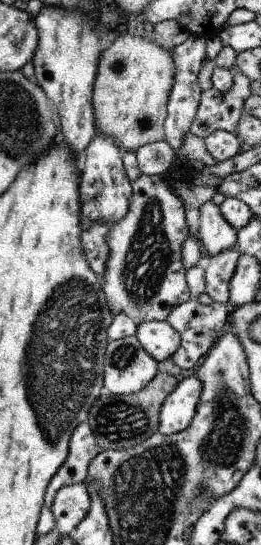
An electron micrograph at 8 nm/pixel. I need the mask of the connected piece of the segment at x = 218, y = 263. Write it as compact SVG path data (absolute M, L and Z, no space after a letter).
M235 249L210 258L210 264L205 271L205 293L209 294L213 303L225 304L229 300L229 280L235 272L240 255L238 249Z

